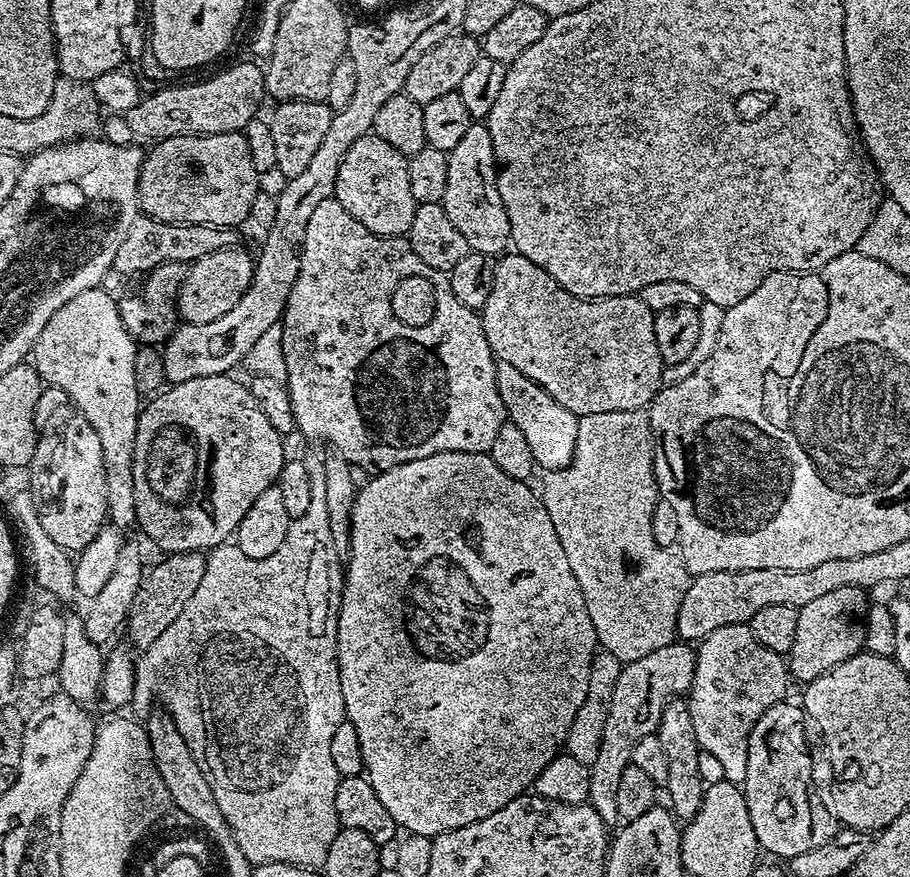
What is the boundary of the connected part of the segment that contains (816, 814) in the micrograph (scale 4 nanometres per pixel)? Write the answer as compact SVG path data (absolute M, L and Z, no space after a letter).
M788 703L770 706L770 710L758 718L750 734L746 778L742 785L754 834L761 849L772 858L806 854L806 850L822 846L838 831L838 821L825 797L823 800L812 785L812 756L808 753L808 736L804 733L803 707L799 703Z

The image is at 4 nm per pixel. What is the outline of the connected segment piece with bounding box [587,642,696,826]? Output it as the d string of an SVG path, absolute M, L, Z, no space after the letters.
M673 642L646 654L646 658L638 658L634 662L623 665L618 674L618 682L614 682L614 694L610 698L610 710L606 713L606 726L602 726L602 746L598 746L598 758L589 767L590 790L587 803L598 810L605 824L612 826L618 820L618 778L622 778L622 770L632 763L634 742L653 735L662 716L662 710L669 700L680 698L687 693L692 684L694 666L696 665L696 649L688 642Z

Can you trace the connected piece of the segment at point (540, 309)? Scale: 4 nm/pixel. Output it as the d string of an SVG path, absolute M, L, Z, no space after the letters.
M512 250L507 254L501 255L496 260L494 270L494 286L490 290L490 298L486 298L483 309L480 312L480 321L486 334L486 342L490 342L490 350L497 360L510 362L510 366L515 366L517 370L522 370L526 378L538 382L554 402L562 402L566 410L570 410L577 418L589 416L590 414L610 414L611 412L638 412L647 409L652 399L660 393L662 381L666 371L666 365L658 354L658 342L654 342L654 314L646 302L642 302L639 295L634 296L599 296L596 300L587 300L584 296L570 294L542 266L534 266L530 258L521 256L519 252Z

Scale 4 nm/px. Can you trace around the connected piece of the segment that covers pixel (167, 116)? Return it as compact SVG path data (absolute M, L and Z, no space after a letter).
M236 64L209 80L200 80L197 84L176 84L173 88L160 88L157 92L141 95L140 101L126 113L130 130L137 137L145 136L148 142L165 140L171 136L185 134L222 134L223 132L243 132L251 120L257 119L260 99L265 99L264 72L256 64Z

